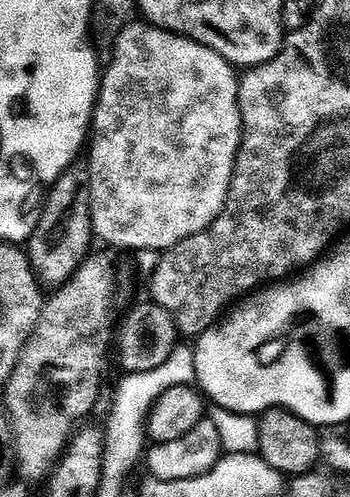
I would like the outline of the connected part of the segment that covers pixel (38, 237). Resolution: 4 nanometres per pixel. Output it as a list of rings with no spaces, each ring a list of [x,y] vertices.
[[[64,194],[61,198],[49,197],[46,208],[41,209],[40,219],[26,243],[28,258],[31,259],[32,267],[45,287],[63,286],[93,249],[94,235],[90,211],[84,204],[72,206],[75,202],[76,198],[72,194]]]

